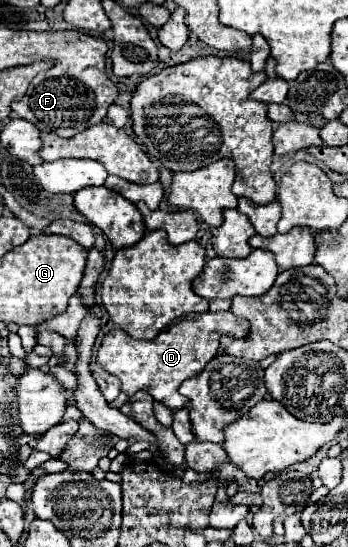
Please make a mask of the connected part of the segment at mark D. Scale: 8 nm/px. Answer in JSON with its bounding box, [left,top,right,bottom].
[97,310,249,411]

